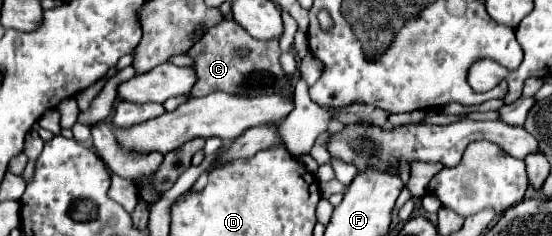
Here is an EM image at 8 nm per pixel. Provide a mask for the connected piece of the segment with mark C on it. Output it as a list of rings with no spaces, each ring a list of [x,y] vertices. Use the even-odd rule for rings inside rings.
[[[223,18],[217,26],[209,28],[205,36],[191,46],[187,52],[193,58],[193,70],[197,74],[197,82],[191,90],[191,96],[207,96],[211,92],[227,92],[237,96],[263,96],[263,94],[287,94],[291,90],[291,78],[281,68],[279,42],[277,40],[257,40],[249,36],[237,22]],[[245,46],[251,50],[247,58],[237,58],[233,54],[235,48]]]

